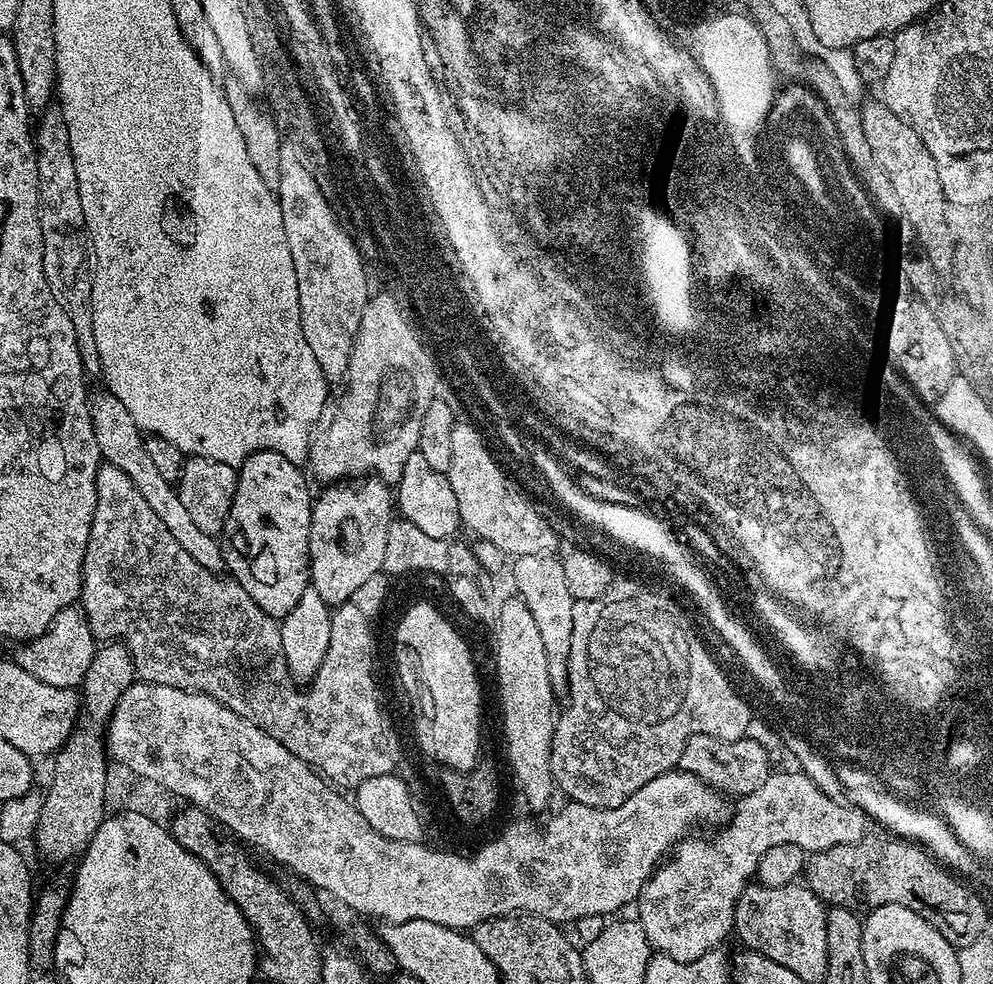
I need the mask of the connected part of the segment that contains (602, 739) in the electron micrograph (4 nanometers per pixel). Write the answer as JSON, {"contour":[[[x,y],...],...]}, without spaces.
{"contour":[[[644,582],[635,585],[618,584],[618,590],[611,590],[607,596],[599,596],[597,600],[578,600],[572,605],[574,610],[574,634],[570,638],[570,658],[568,659],[568,690],[564,704],[564,713],[557,715],[552,730],[552,778],[557,789],[568,795],[573,804],[594,806],[595,808],[617,808],[630,798],[630,794],[642,790],[646,782],[658,778],[662,774],[673,771],[682,758],[682,746],[694,734],[710,734],[719,740],[743,740],[747,734],[747,723],[754,716],[746,710],[743,695],[730,686],[725,669],[716,665],[708,648],[696,637],[688,616],[668,596],[647,588]]]}

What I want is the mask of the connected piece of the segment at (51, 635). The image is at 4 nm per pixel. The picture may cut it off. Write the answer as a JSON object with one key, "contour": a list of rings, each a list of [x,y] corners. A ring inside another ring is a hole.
{"contour":[[[73,606],[62,609],[47,632],[21,643],[17,647],[20,649],[14,653],[14,659],[24,667],[26,674],[34,674],[38,682],[46,682],[59,688],[79,689],[86,678],[86,670],[90,670],[90,662],[97,647],[98,641],[90,630],[88,619],[79,607]]]}

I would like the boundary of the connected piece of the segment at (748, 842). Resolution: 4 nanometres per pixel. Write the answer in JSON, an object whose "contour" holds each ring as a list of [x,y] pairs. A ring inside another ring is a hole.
{"contour":[[[800,770],[794,772],[769,773],[769,776],[753,794],[737,799],[731,816],[720,828],[718,836],[714,838],[687,837],[674,847],[671,854],[659,868],[652,873],[651,878],[644,884],[636,901],[637,920],[646,931],[648,944],[658,951],[672,958],[676,962],[696,961],[711,951],[715,951],[720,942],[733,933],[734,910],[742,890],[753,879],[758,861],[766,850],[783,843],[798,846],[805,853],[820,852],[832,846],[844,846],[865,839],[864,822],[866,815],[860,808],[855,808],[847,802],[834,800]]]}

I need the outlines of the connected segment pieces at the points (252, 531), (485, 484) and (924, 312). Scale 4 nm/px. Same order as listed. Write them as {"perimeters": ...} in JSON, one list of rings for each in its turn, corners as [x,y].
{"perimeters":[[[[274,450],[250,454],[250,458],[239,465],[234,502],[230,506],[230,514],[222,533],[224,566],[231,579],[238,581],[246,594],[250,594],[250,598],[254,598],[254,602],[258,602],[258,606],[262,606],[266,614],[277,618],[290,614],[290,610],[298,606],[298,600],[302,598],[304,591],[310,587],[308,547],[314,492],[312,496],[308,489],[309,477],[304,477],[300,471],[301,465],[290,462],[290,458],[282,458],[282,454]]],[[[457,422],[454,426],[454,458],[450,458],[450,470],[446,474],[450,486],[454,486],[454,496],[458,498],[461,525],[469,528],[476,538],[494,542],[494,546],[498,546],[498,550],[502,550],[508,558],[555,553],[558,537],[552,529],[551,519],[543,516],[528,501],[523,487],[514,486],[504,472],[495,472],[496,463],[488,460],[489,445],[481,429],[475,423],[467,423]]],[[[912,299],[893,302],[888,312],[888,329],[884,332],[884,340],[882,338],[882,352],[887,363],[901,376],[912,380],[924,396],[940,400],[942,394],[950,390],[950,382],[958,376],[954,350],[935,311],[923,299]]]]}

